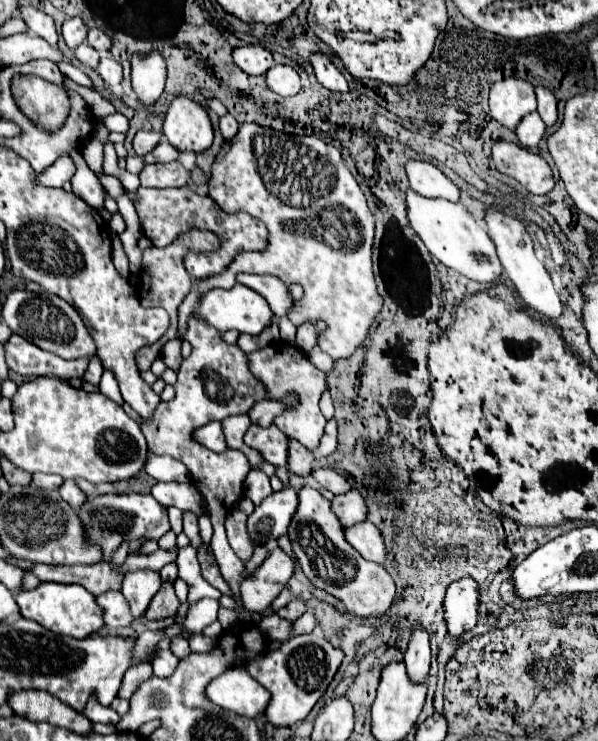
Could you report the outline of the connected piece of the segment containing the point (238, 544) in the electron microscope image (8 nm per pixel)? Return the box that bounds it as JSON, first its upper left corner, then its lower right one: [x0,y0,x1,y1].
[226,508,254,562]

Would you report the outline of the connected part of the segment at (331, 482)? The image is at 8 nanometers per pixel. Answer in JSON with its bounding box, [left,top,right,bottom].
[312,466,352,494]

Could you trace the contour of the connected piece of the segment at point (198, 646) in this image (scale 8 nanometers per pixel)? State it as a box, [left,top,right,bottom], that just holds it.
[190,636,216,652]

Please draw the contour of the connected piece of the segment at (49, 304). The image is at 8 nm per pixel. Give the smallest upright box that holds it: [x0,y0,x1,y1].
[2,290,96,360]

